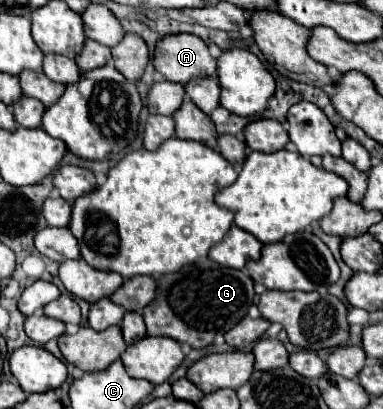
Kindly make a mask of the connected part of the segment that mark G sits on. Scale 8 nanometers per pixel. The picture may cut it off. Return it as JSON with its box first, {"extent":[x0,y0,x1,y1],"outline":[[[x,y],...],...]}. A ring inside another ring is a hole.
{"extent":[142,258,254,348],"outline":[[[210,258],[184,266],[182,270],[158,278],[158,294],[142,316],[148,336],[168,336],[186,342],[190,348],[206,348],[218,334],[234,328],[254,304],[254,280],[242,270],[226,268]]]}

